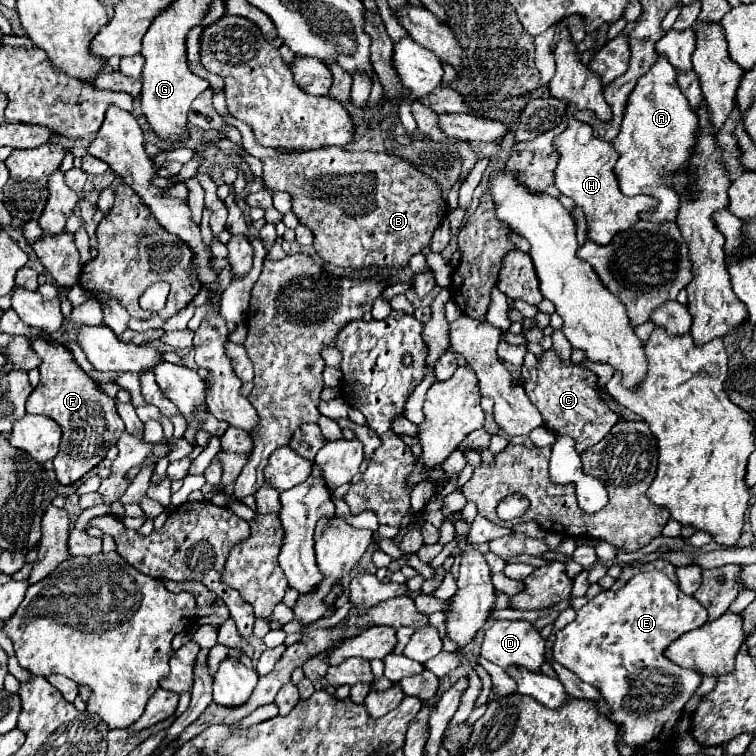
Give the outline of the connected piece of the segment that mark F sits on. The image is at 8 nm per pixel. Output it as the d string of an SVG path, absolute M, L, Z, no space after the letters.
M36 338L30 340L30 348L38 352L42 364L38 366L40 384L30 394L26 410L28 414L52 416L62 426L64 442L60 442L60 450L54 458L54 472L60 484L72 484L104 460L108 448L124 434L124 422L116 412L114 400L76 364L66 346L48 338Z

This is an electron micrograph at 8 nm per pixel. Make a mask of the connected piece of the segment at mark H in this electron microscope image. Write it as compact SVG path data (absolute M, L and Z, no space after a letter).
M568 104L568 126L556 138L558 166L556 166L556 186L564 196L570 196L574 204L578 204L588 220L588 236L598 244L608 244L612 236L620 230L634 226L640 212L654 208L656 198L652 196L624 196L618 188L618 176L614 172L614 164L618 160L618 152L612 142L600 140L592 134L592 128L574 118L578 108Z

